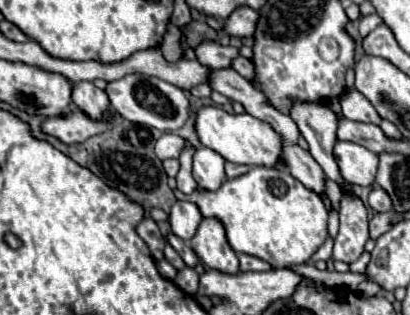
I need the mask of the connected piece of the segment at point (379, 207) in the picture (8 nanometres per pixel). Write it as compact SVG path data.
M375 187L369 195L369 205L375 209L375 211L391 211L393 209L393 203L391 203L391 197L387 195L387 191L383 191L381 187Z

